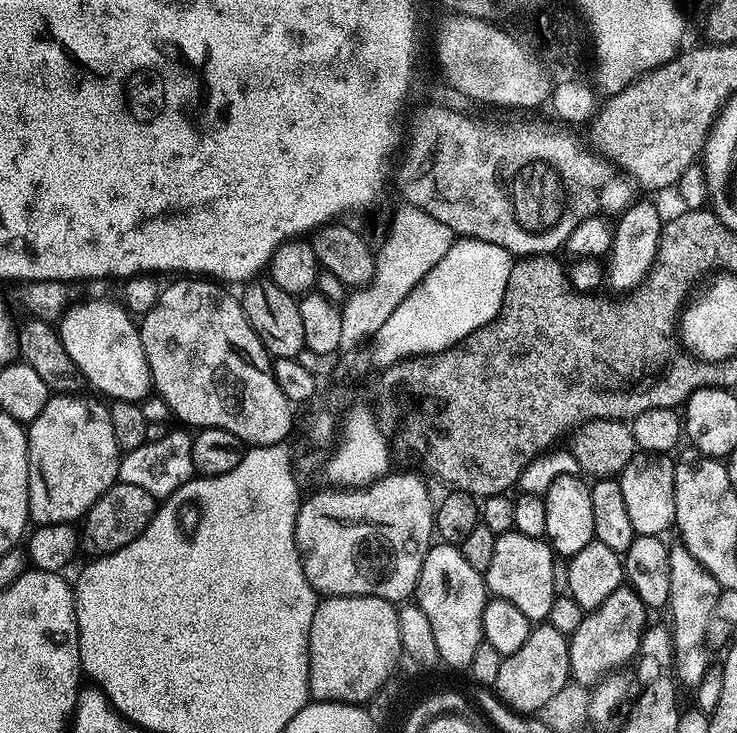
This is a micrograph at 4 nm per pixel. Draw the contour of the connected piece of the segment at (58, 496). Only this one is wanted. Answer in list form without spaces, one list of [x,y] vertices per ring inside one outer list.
[[[76,394],[49,395],[42,414],[27,425],[28,433],[28,514],[33,525],[72,524],[84,518],[112,485],[117,483],[122,457],[110,426],[109,405],[87,404]]]

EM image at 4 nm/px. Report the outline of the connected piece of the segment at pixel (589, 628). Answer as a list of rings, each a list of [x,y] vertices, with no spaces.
[[[621,586],[614,590],[614,594],[610,594],[610,598],[602,602],[602,606],[591,609],[585,615],[584,621],[570,635],[568,653],[572,667],[571,679],[580,686],[592,684],[611,668],[620,668],[631,656],[635,657],[649,623],[648,616],[649,608],[642,602],[642,598],[638,598],[634,589]]]

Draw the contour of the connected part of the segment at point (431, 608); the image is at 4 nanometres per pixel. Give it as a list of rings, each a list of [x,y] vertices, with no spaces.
[[[443,542],[433,543],[422,562],[414,600],[430,622],[441,665],[471,669],[474,654],[478,651],[478,646],[484,643],[482,614],[489,599],[488,585],[484,583],[482,573],[474,570],[474,566],[462,558],[459,547]]]

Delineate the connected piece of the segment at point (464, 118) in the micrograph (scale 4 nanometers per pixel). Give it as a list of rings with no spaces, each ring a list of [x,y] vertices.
[[[420,106],[420,109],[413,114],[412,125],[408,128],[409,164],[408,169],[404,172],[404,177],[400,180],[400,188],[404,191],[403,199],[409,204],[426,210],[426,214],[430,214],[430,218],[438,218],[438,222],[442,222],[442,226],[450,226],[450,230],[457,237],[485,240],[494,246],[502,246],[516,258],[543,256],[555,253],[557,251],[555,248],[563,249],[567,245],[574,226],[578,226],[578,222],[601,214],[612,218],[628,207],[630,197],[628,197],[627,190],[624,189],[625,181],[603,159],[597,158],[586,148],[584,150],[574,141],[567,140],[564,136],[551,136],[548,132],[535,132],[532,128],[526,129],[525,132],[512,132],[509,136],[506,136],[502,132],[495,132],[492,128],[486,128],[484,125],[478,124],[471,118],[471,115],[463,112]]]

